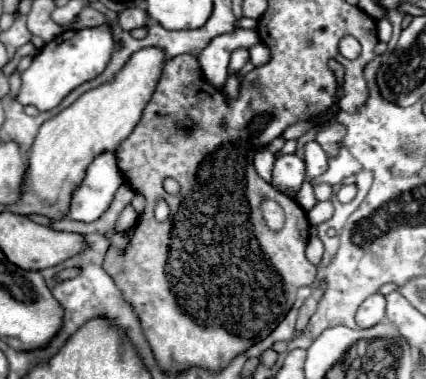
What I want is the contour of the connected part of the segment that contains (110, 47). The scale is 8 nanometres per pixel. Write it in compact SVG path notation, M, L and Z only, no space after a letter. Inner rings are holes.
M100 25L94 29L72 29L60 33L38 51L38 55L32 59L32 65L22 73L18 103L34 105L38 111L50 111L58 107L74 87L82 85L88 79L94 79L106 69L114 49L116 43L112 39L108 25Z

